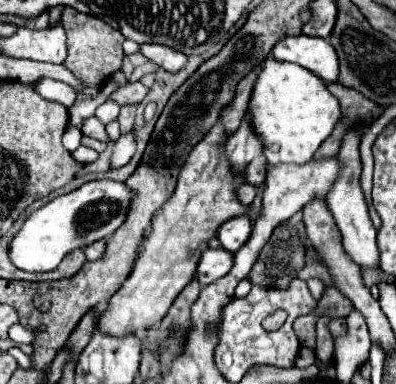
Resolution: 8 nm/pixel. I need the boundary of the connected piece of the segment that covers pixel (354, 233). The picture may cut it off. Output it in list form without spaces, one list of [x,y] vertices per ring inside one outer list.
[[[355,127],[355,131],[349,131],[343,137],[343,147],[337,153],[337,159],[345,165],[343,167],[343,175],[339,175],[339,179],[335,179],[335,187],[331,187],[331,191],[327,193],[327,205],[335,217],[335,223],[343,235],[343,247],[349,253],[351,259],[355,259],[357,265],[361,265],[363,269],[377,269],[379,263],[379,249],[377,249],[377,231],[369,219],[367,213],[367,203],[363,197],[363,189],[361,189],[361,155],[359,155],[359,143],[361,143],[361,135],[363,135],[365,127]]]

